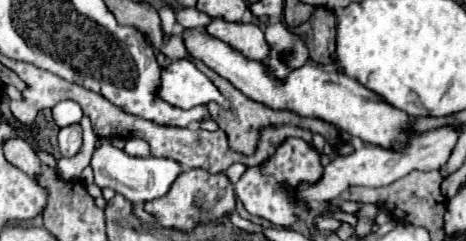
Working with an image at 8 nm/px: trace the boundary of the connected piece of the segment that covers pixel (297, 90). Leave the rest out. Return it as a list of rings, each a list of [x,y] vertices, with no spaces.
[[[184,30],[182,38],[186,42],[188,52],[194,58],[204,60],[206,66],[210,66],[216,74],[230,80],[240,92],[244,92],[248,98],[262,102],[270,108],[282,110],[288,108],[300,116],[320,118],[324,122],[334,124],[342,132],[350,134],[352,138],[360,138],[366,144],[374,144],[380,148],[404,148],[412,136],[404,136],[404,120],[408,120],[406,112],[400,112],[398,108],[392,108],[382,96],[376,96],[376,92],[364,88],[358,80],[352,80],[350,76],[342,72],[326,72],[318,66],[306,64],[294,72],[290,72],[288,80],[278,82],[268,76],[264,64],[246,60],[240,52],[232,50],[228,44],[208,36],[204,30]]]

